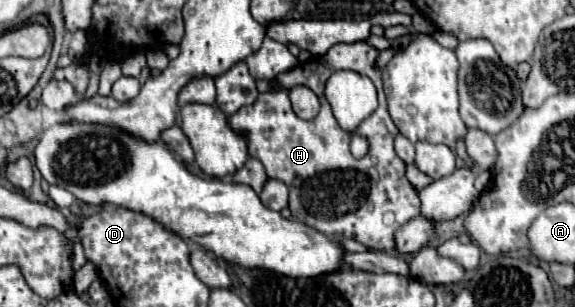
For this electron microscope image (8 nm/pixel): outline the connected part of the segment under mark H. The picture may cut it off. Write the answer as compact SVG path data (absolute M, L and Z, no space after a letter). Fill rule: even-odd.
M367 42L337 44L325 56L311 58L305 64L297 64L295 68L279 74L275 82L281 84L283 90L259 94L255 104L243 106L229 116L229 124L231 128L247 134L249 154L263 162L267 176L287 184L289 208L295 220L313 226L327 236L353 238L371 250L383 252L395 248L395 230L421 214L421 202L419 192L405 176L407 166L393 146L399 130L387 112L381 70L375 66L377 58L379 50ZM337 70L355 70L365 74L377 86L379 108L357 128L357 134L369 142L369 150L363 158L355 158L351 154L351 138L337 126L331 106L323 94L323 84ZM299 84L309 86L319 96L321 110L313 120L301 120L291 108L289 88Z

